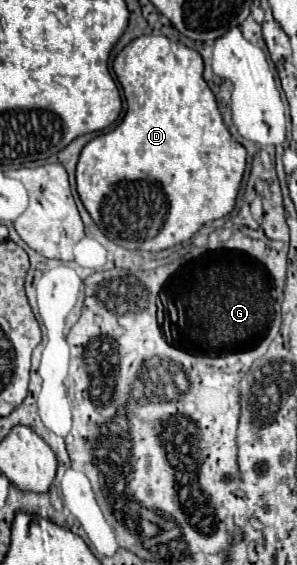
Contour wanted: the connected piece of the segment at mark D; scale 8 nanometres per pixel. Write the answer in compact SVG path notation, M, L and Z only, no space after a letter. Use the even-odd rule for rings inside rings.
M140 36L136 40L132 40L116 58L114 58L114 72L122 84L122 90L124 90L124 96L126 96L126 104L128 104L128 110L126 110L126 116L124 120L110 132L106 134L100 134L96 136L94 140L88 142L88 146L84 146L82 154L80 154L80 160L78 160L78 168L76 168L76 184L78 184L78 194L80 194L80 200L84 202L86 210L90 212L90 216L94 218L94 222L98 224L98 228L110 238L114 240L116 244L124 246L124 248L130 248L130 250L148 250L148 252L158 252L158 250L164 250L164 248L170 248L170 246L176 246L188 238L192 238L206 222L212 222L212 220L218 220L218 218L224 218L228 216L232 210L234 210L234 204L236 204L236 196L238 196L238 190L240 190L240 182L242 182L242 174L244 174L244 168L246 168L246 150L240 142L236 142L228 128L224 126L222 122L222 114L218 110L218 104L216 104L216 98L212 94L212 90L208 88L208 84L204 82L204 76L202 76L202 70L204 70L204 64L202 64L202 56L184 46L184 44L178 44L178 42L172 42L168 40L166 36Z

